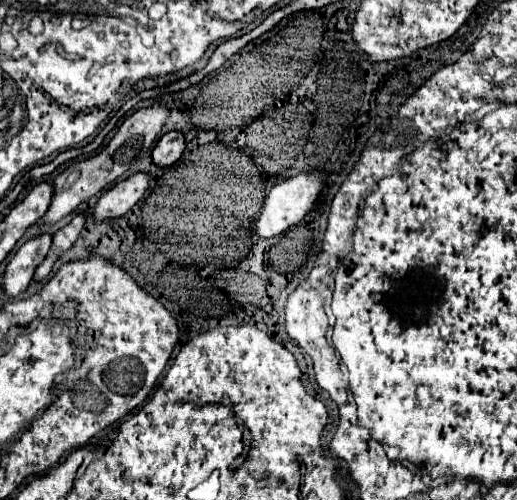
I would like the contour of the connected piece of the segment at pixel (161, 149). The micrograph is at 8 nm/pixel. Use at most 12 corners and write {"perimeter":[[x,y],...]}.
{"perimeter":[[169,131],[155,143],[151,159],[169,167],[183,155],[183,135]]}

